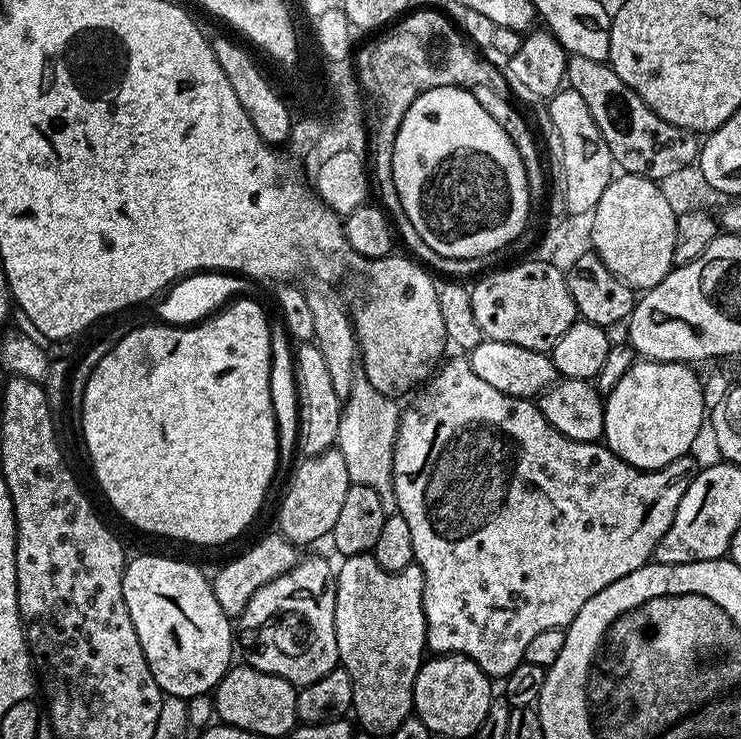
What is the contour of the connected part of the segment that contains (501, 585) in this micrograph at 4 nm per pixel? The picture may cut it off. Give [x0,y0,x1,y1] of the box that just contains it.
[392,358,698,678]

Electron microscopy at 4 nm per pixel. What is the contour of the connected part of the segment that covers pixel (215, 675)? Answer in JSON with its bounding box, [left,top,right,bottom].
[122,556,234,701]

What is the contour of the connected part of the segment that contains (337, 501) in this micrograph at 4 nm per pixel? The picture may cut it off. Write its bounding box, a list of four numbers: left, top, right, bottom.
[279,450,349,546]

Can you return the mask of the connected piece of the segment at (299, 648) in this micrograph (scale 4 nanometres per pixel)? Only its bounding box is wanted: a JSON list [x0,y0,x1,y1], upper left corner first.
[238,556,340,686]

